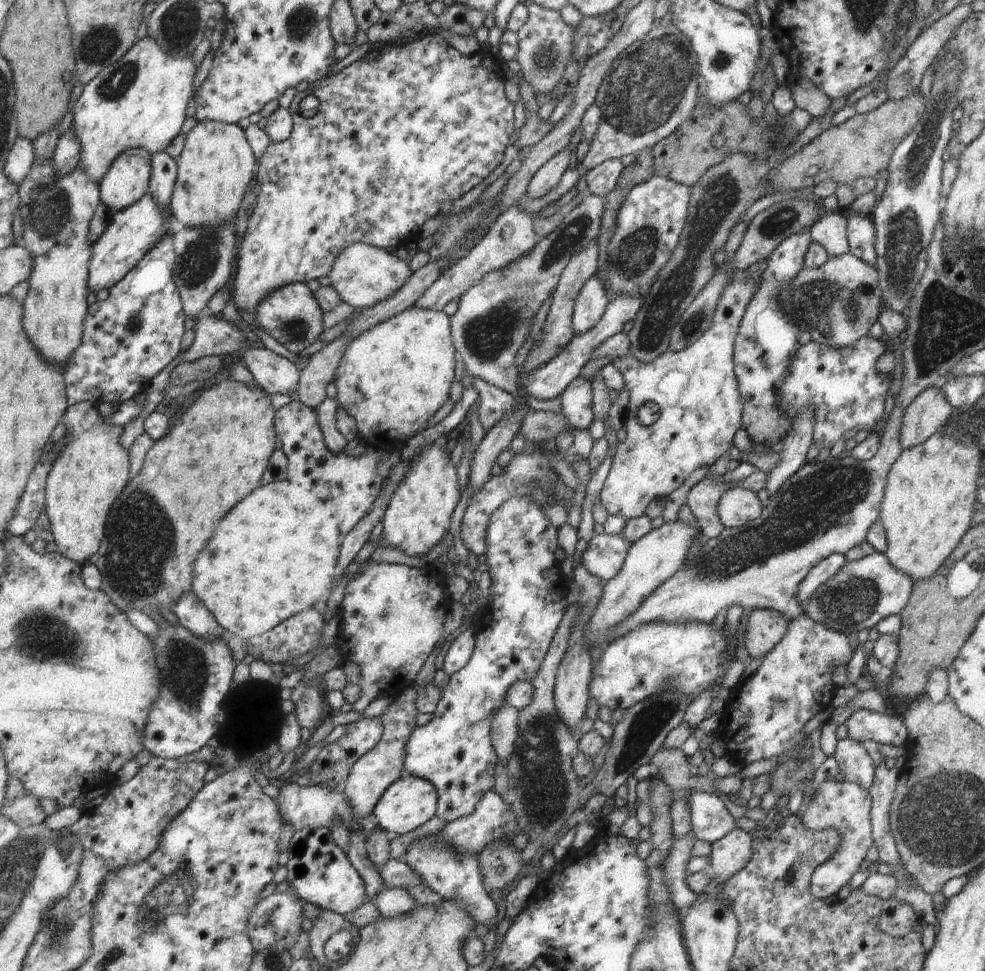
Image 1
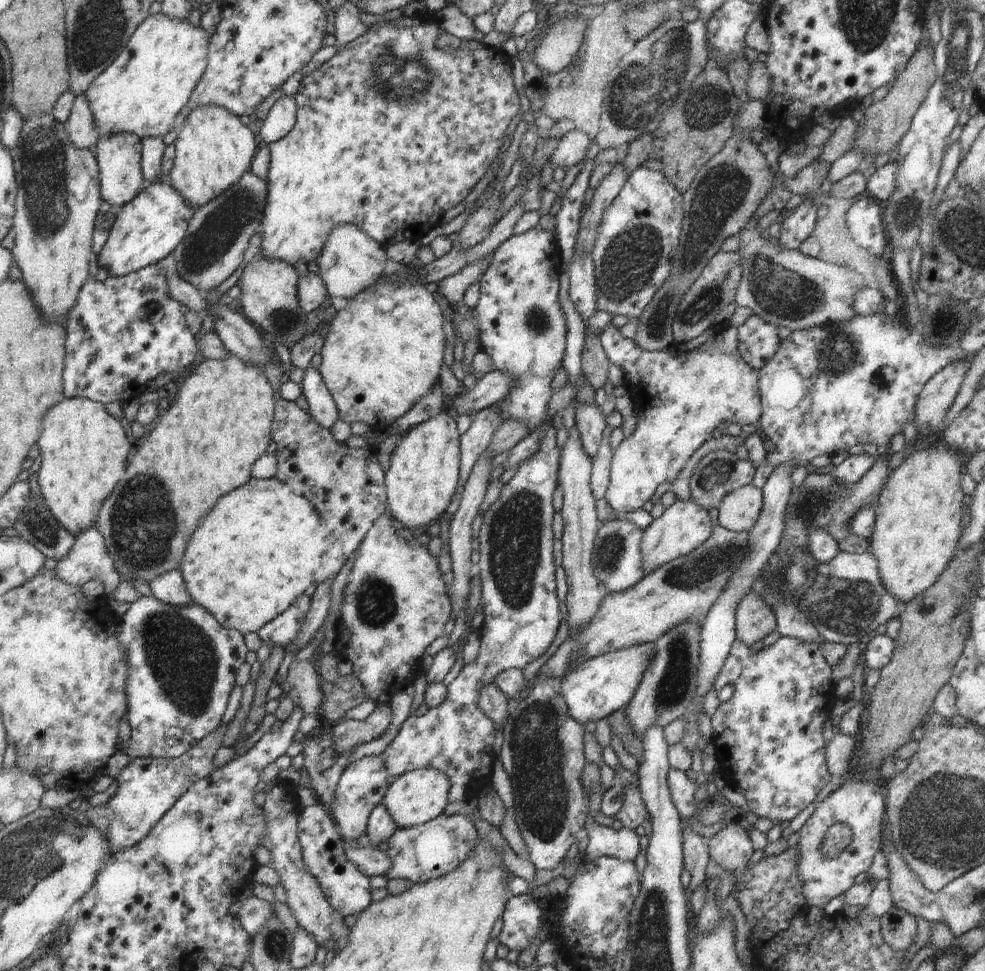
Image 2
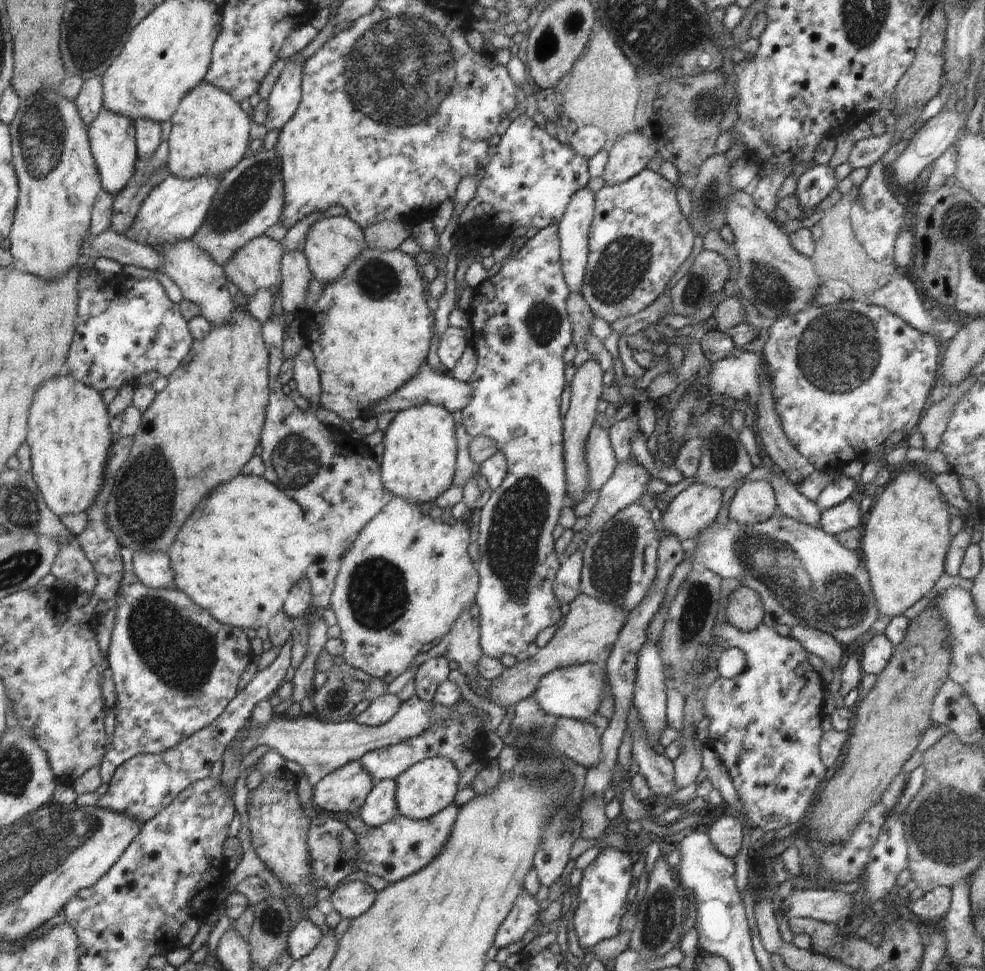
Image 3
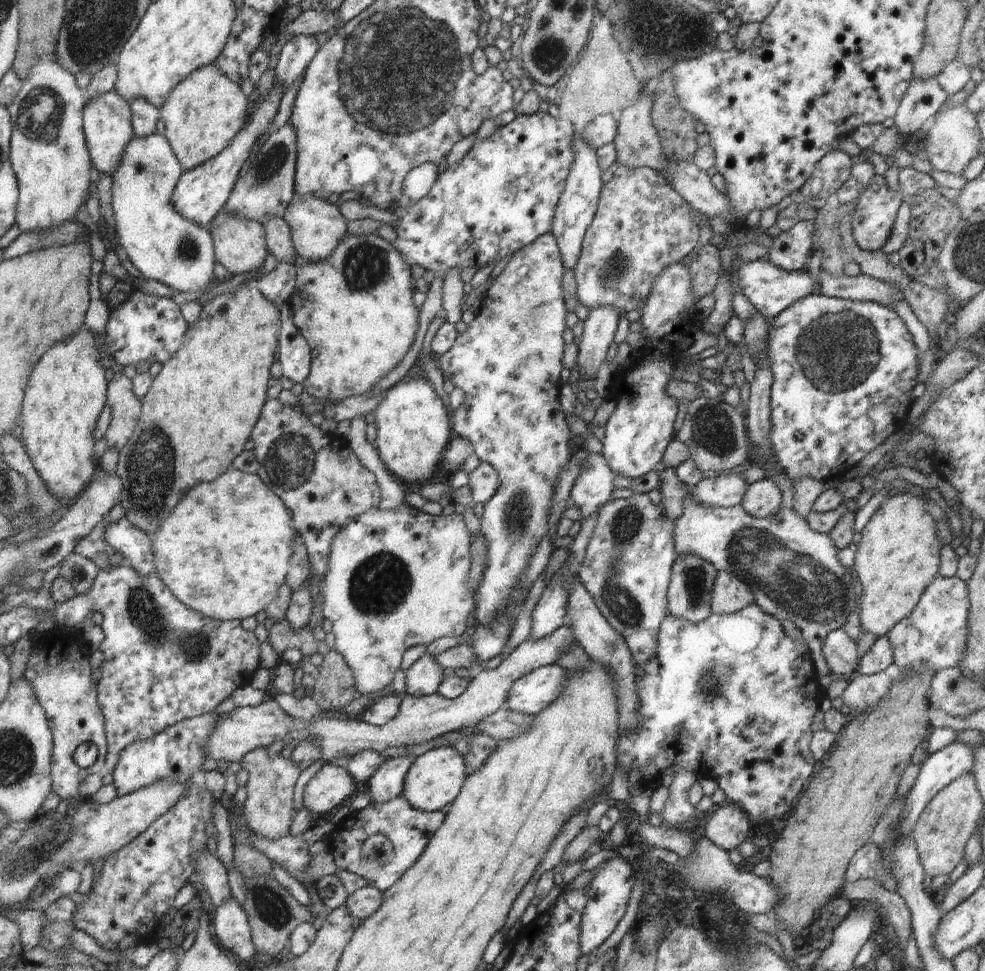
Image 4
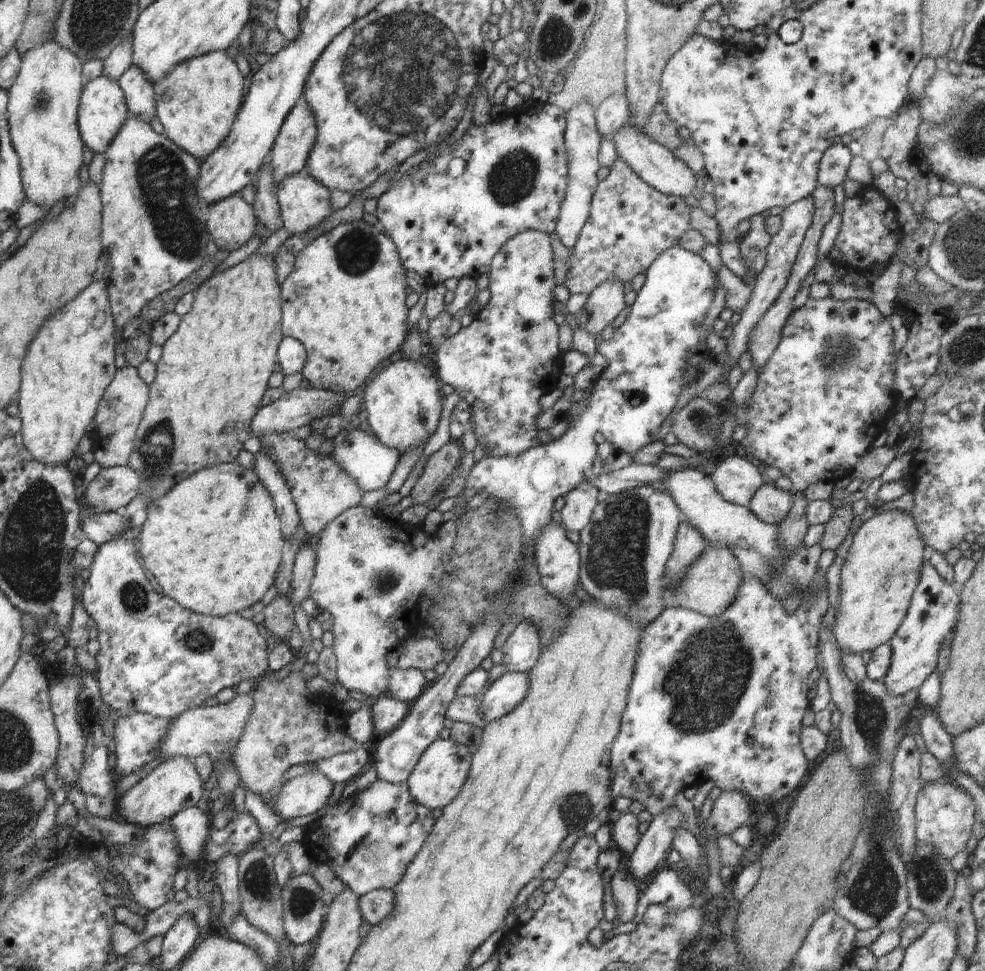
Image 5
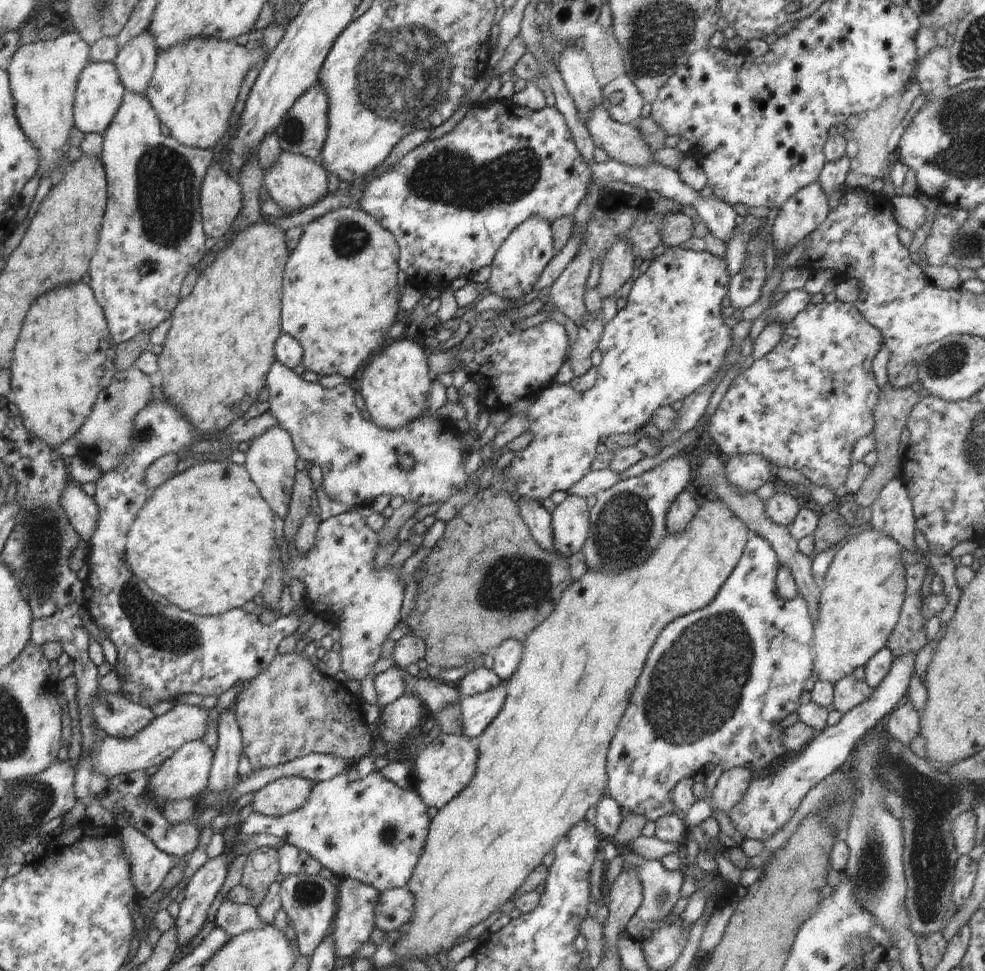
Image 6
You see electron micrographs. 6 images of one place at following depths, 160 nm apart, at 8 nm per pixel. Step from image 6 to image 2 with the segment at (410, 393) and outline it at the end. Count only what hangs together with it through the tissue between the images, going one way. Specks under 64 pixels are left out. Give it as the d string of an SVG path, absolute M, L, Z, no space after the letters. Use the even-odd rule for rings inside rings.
M447 408L406 432L384 474L389 514L402 522L403 528L424 528L446 514L446 508L458 486L461 469L461 435L456 428L455 415Z

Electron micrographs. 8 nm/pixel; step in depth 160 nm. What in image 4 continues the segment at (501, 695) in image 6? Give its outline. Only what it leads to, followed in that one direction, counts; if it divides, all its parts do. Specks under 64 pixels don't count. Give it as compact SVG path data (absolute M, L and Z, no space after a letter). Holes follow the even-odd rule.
M552 664L514 680L514 684L508 690L506 702L501 705L502 708L524 715L538 714L562 696L568 672L558 664Z

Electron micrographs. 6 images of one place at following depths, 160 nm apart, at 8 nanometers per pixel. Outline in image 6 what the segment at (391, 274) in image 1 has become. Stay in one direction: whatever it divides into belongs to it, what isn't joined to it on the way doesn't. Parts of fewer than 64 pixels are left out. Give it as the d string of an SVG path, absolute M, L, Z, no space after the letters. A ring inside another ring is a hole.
M280 152L280 157L272 168L263 171L264 190L280 208L298 213L314 206L328 194L327 175L318 160L307 158L294 152Z

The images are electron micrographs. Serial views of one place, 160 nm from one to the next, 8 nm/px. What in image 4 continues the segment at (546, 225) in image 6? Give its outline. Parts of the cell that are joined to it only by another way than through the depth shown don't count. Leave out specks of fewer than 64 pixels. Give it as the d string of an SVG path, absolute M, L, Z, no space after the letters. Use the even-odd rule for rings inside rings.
M551 233L522 246L512 254L502 274L493 280L492 286L484 293L478 315L462 334L457 334L452 348L437 359L444 380L452 382L466 396L464 404L451 417L453 435L467 439L478 459L496 470L499 481L497 491L484 504L480 519L481 532L488 544L486 568L474 597L477 624L492 624L496 614L514 602L512 590L518 588L516 584L522 580L528 558L532 556L540 538L544 538L548 532L546 516L554 500L554 486L571 456L571 431L559 402L565 345L562 336L568 314L561 288L564 268L560 250ZM524 280L538 280L528 294L524 294L528 288L524 286Z

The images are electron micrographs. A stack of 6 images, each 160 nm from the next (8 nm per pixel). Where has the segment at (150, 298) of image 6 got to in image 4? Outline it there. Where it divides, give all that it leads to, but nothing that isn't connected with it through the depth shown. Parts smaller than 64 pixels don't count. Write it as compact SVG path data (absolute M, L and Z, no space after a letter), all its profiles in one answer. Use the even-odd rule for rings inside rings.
M154 132L150 136L132 136L128 140L116 170L112 177L111 205L114 214L114 228L118 245L124 247L130 262L138 272L148 280L158 280L170 286L177 292L196 292L206 288L214 277L215 252L211 234L207 227L200 226L192 220L186 220L174 206L172 206L172 192L180 182L183 168L172 150L166 135Z

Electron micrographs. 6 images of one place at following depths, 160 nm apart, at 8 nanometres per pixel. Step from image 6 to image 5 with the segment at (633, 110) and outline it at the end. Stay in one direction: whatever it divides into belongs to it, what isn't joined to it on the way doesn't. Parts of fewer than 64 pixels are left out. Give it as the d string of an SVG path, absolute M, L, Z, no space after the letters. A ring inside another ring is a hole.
M626 92L618 96L608 96L596 109L596 125L600 137L610 138L614 132L629 122L630 117L632 110Z

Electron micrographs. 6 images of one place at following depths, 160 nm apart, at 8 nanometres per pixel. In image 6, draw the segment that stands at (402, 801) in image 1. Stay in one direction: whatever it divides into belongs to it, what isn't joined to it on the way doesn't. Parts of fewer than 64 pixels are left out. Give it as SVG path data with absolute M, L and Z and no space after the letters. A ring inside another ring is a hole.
M442 733L425 746L414 760L412 772L416 782L416 792L426 807L443 808L472 782L476 774L476 764L478 764L478 748L475 739L466 735Z

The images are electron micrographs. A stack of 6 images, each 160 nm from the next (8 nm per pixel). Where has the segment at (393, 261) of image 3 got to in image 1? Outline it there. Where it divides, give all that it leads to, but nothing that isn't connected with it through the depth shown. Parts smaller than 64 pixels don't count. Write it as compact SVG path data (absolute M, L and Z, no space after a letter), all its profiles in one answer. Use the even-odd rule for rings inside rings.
M406 308L366 332L360 332L360 336L348 344L348 350L344 352L334 374L333 384L338 390L336 399L341 404L340 408L354 418L358 438L366 446L376 447L384 453L398 452L407 440L427 428L428 420L449 399L455 378L455 358L449 317L443 311L432 308Z

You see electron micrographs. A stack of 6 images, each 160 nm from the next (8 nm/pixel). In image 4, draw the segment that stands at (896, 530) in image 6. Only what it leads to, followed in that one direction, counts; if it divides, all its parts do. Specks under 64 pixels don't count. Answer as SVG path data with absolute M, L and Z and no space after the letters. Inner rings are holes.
M934 576L912 613L885 635L893 651L893 663L900 672L918 674L930 670L936 673L946 668L957 668L966 649L968 608L966 583L956 576Z

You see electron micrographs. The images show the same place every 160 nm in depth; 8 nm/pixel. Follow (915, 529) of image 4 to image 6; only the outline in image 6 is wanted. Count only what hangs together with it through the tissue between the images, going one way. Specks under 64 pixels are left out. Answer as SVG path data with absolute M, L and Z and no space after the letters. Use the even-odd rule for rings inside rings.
M869 525L862 527L860 532L856 535L849 536L848 539L838 547L826 575L820 582L820 602L818 602L818 612L816 612L816 624L812 624L813 679L820 680L820 682L836 684L844 678L844 676L853 674L858 667L865 666L868 660L872 659L872 656L875 656L882 648L886 647L888 638L898 623L902 600L904 600L904 590L906 590L906 580L904 578L904 568L906 568L906 565L902 564L902 554L900 554L900 550L902 550L902 547L896 540L892 540L888 534L878 532L878 530L874 530L874 528Z

